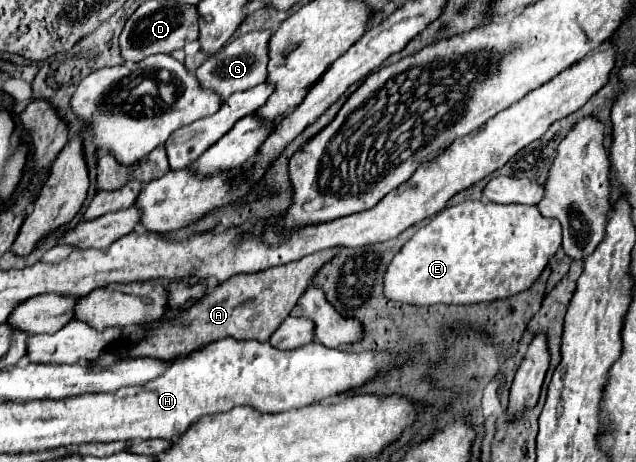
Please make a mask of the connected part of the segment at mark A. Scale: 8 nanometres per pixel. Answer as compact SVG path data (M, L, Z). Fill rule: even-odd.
M328 248L316 254L310 254L302 260L276 266L264 272L256 274L238 274L216 288L208 290L208 294L192 304L188 310L180 312L174 322L164 322L156 330L152 330L146 340L134 346L130 350L132 358L140 356L152 356L152 358L162 358L170 360L176 354L188 354L204 344L210 344L214 340L232 336L232 338L254 338L260 342L266 342L270 334L288 318L290 310L296 306L298 298L306 292L306 288L314 282L314 274L332 258L340 252L342 248Z

